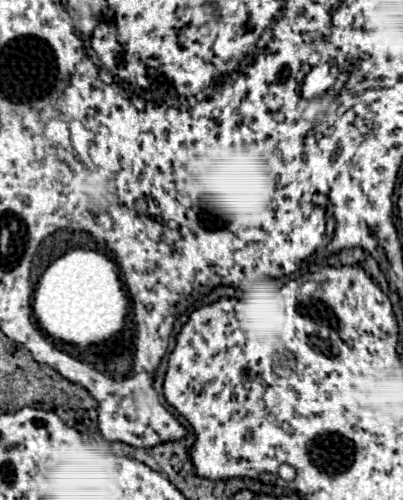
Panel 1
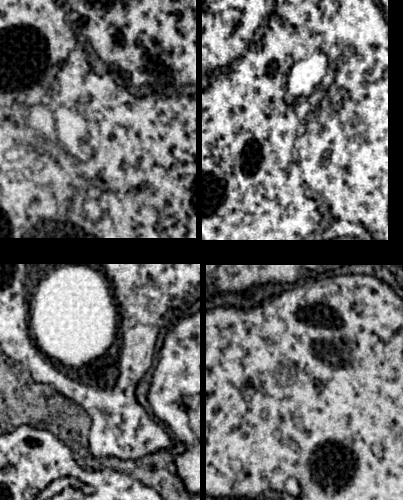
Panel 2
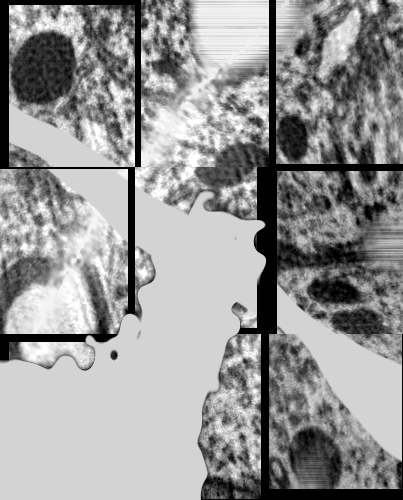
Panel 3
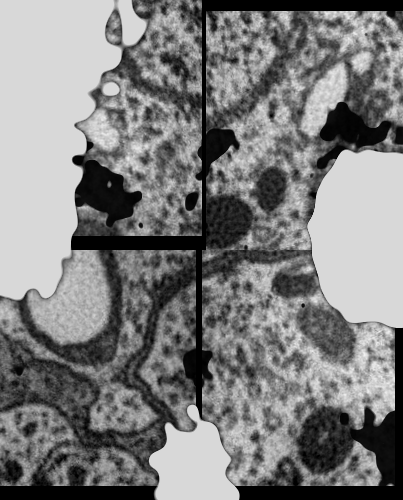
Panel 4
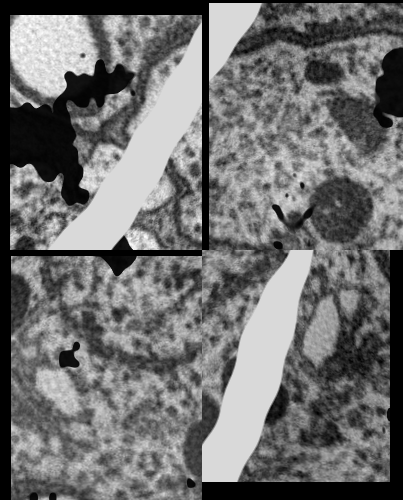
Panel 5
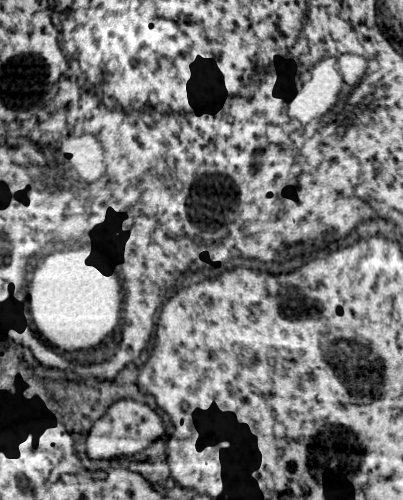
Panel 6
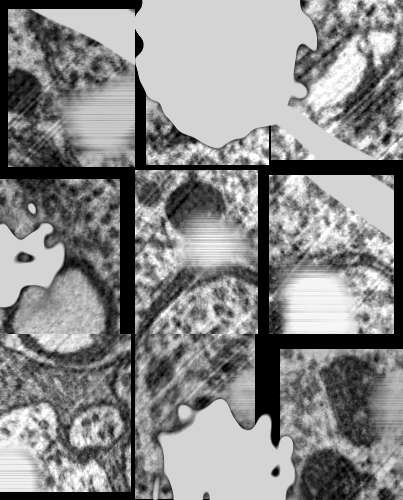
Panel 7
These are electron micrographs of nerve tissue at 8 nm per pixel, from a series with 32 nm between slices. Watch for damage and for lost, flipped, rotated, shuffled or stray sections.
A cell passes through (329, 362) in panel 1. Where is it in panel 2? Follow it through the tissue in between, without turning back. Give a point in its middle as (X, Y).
(320, 391)

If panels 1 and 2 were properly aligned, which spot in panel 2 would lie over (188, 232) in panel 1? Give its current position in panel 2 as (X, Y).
(182, 216)

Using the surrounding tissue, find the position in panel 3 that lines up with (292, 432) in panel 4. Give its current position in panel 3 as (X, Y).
(283, 437)

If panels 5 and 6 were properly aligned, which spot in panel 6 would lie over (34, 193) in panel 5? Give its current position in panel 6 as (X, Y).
(41, 454)

